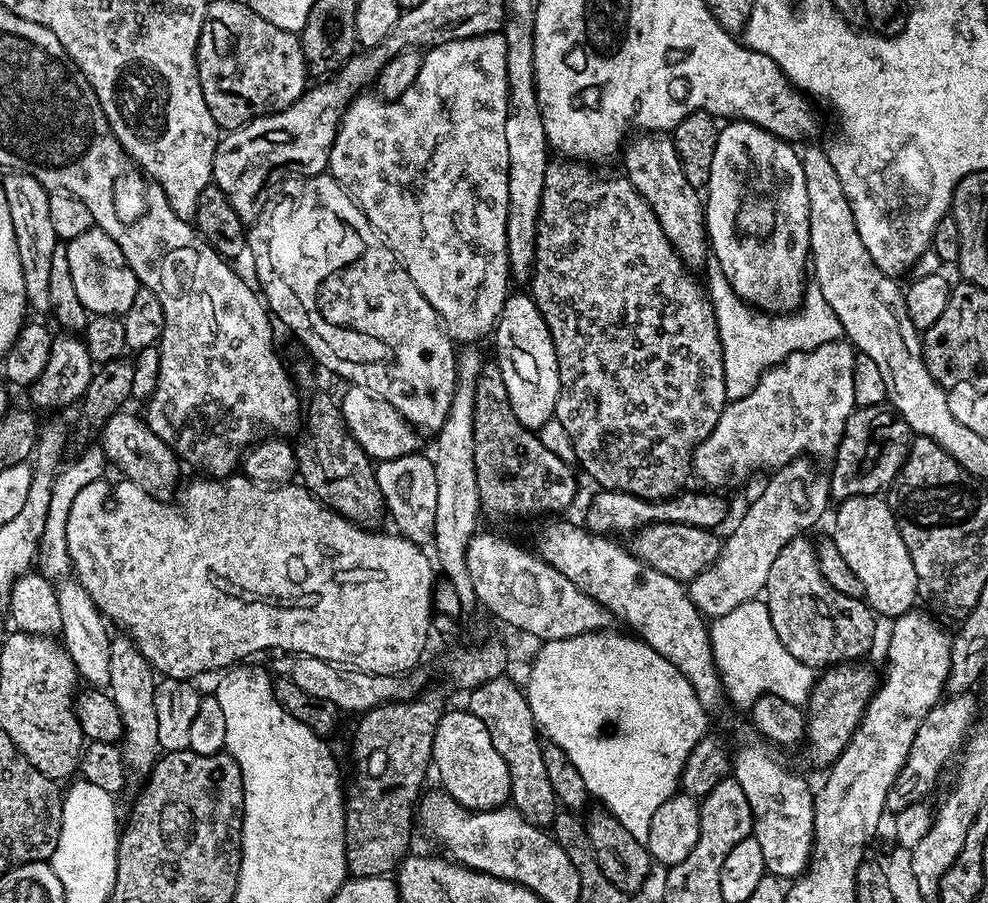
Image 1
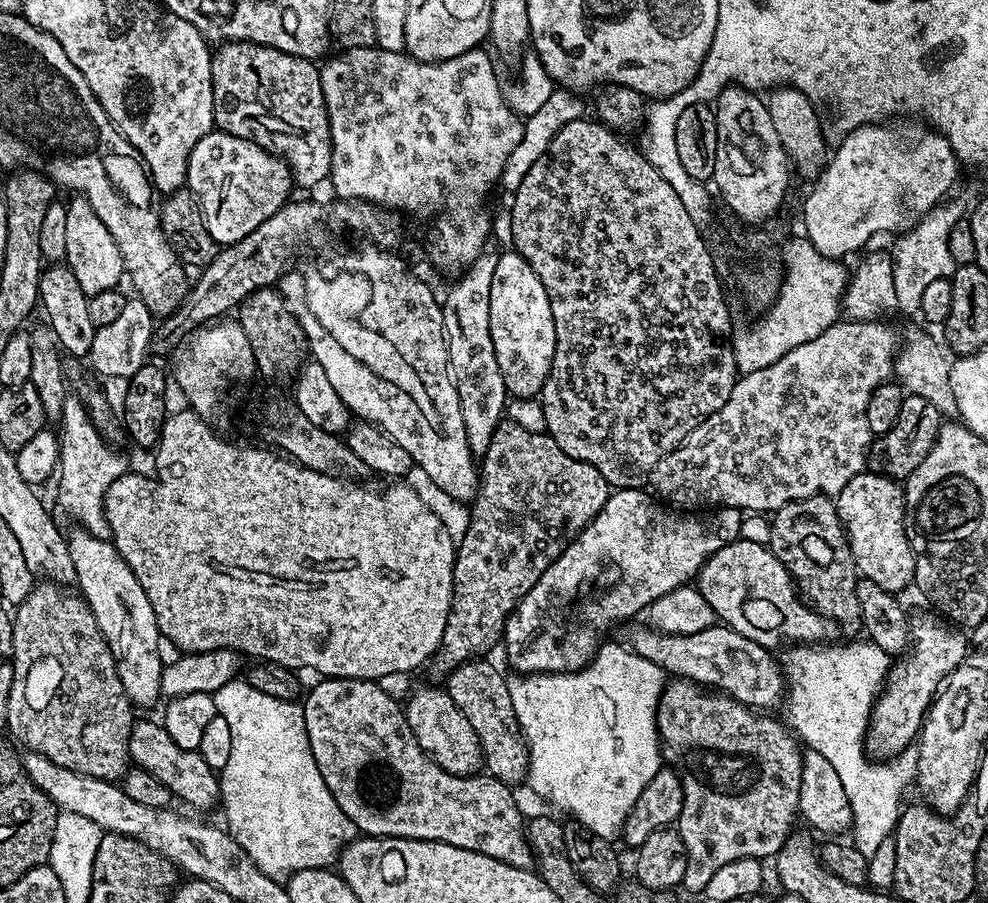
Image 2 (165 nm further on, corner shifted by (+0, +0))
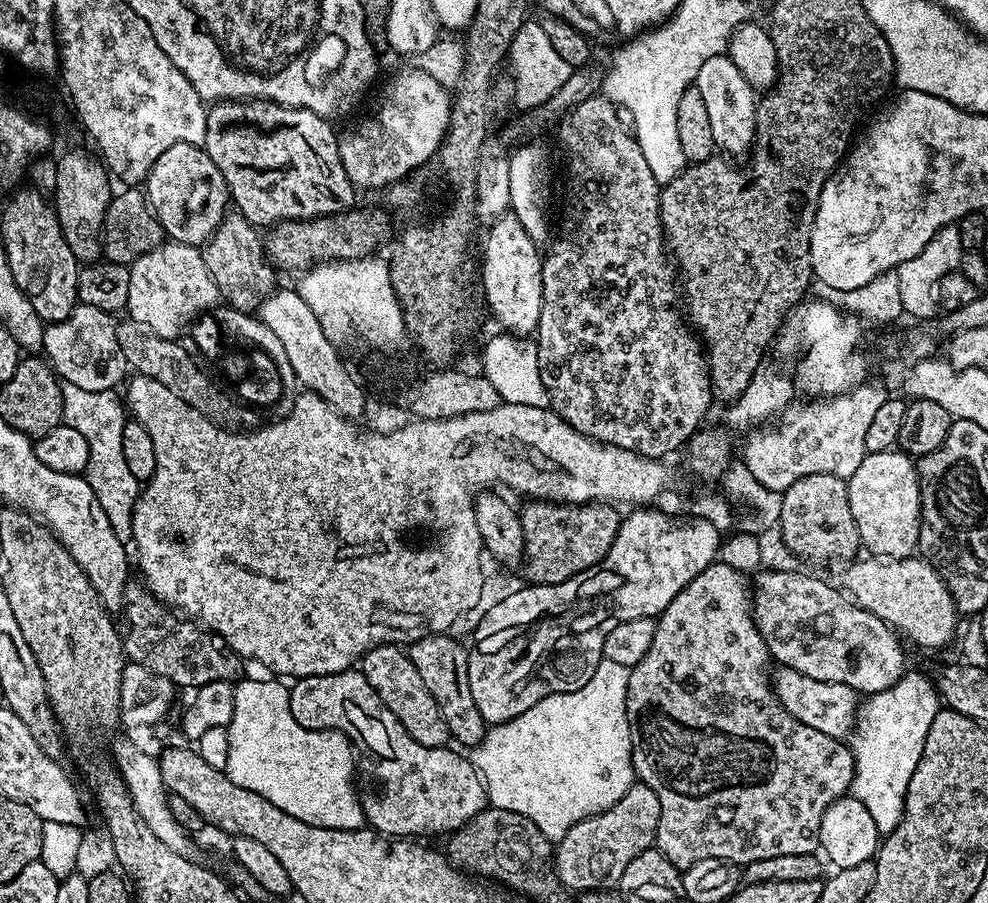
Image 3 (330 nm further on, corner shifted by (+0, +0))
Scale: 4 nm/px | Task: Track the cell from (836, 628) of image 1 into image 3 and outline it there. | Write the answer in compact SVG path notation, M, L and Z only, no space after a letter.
M810 474L806 478L798 478L798 482L784 489L779 530L785 546L804 560L848 562L862 548L854 514L850 514L848 485L834 474Z

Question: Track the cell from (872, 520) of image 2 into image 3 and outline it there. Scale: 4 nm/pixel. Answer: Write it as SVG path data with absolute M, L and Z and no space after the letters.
M899 450L869 452L862 458L862 466L854 470L846 483L850 514L854 514L861 545L865 549L869 548L872 551L869 553L876 558L909 559L917 551L920 542L920 473L913 457Z

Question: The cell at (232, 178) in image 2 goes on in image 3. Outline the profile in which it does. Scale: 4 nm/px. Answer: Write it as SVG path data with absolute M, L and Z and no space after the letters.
M178 142L174 146L170 146L170 150L165 150L150 170L146 181L146 195L152 213L156 215L158 222L164 228L165 237L178 243L195 246L203 246L208 243L208 239L216 233L217 226L223 222L230 208L228 184L222 178L220 171L214 166L210 154L204 151L199 144Z

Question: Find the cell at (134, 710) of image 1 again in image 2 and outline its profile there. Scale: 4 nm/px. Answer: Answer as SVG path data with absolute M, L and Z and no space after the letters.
M76 530L73 536L67 537L67 541L70 558L74 558L79 595L90 606L114 654L118 678L122 678L129 700L136 706L154 703L162 696L160 679L165 661L160 660L162 637L154 618L154 606L150 606L150 598L146 598L146 590L142 590L142 582L138 582L132 567L120 557L111 539L100 540L88 531Z

